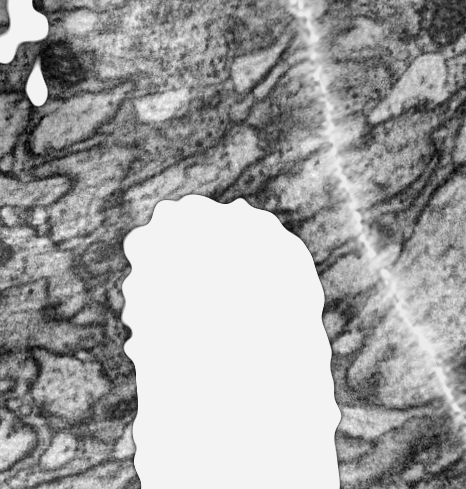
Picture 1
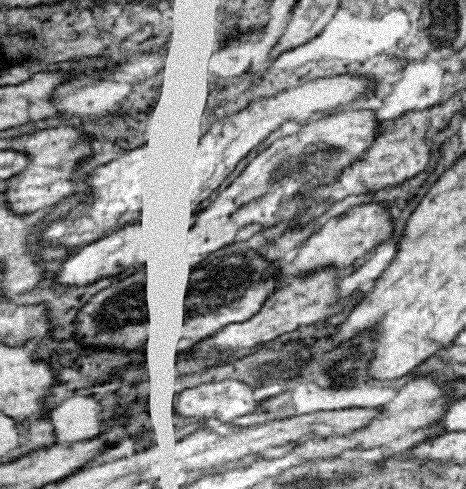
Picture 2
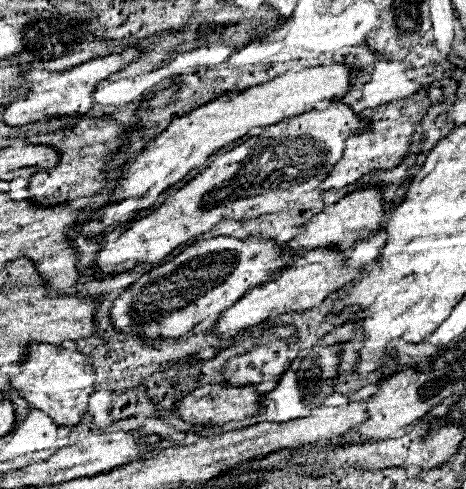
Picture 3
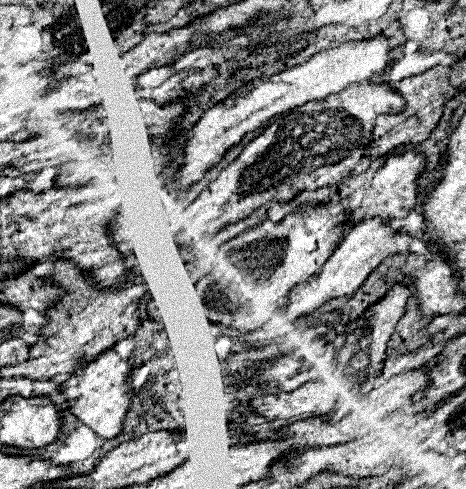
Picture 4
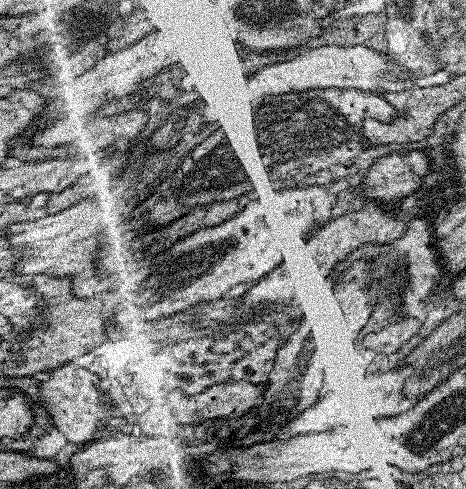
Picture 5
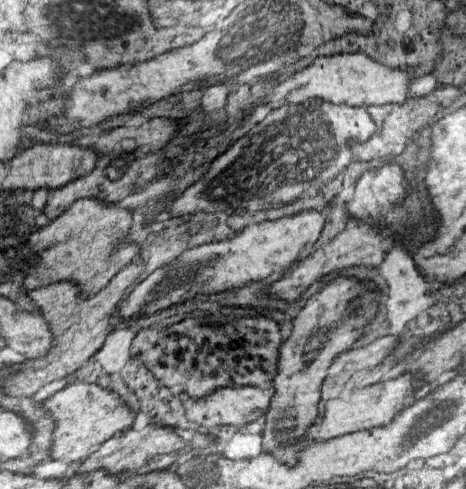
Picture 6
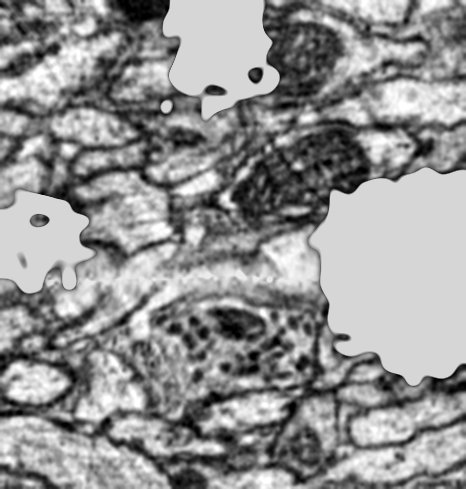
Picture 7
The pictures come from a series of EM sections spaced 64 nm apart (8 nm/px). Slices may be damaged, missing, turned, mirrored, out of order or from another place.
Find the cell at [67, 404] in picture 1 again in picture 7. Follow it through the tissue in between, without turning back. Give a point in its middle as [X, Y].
[111, 388]

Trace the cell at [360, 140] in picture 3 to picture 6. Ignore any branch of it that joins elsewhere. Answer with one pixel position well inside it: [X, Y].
[397, 124]

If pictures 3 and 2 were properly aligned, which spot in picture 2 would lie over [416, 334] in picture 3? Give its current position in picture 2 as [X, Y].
[443, 332]

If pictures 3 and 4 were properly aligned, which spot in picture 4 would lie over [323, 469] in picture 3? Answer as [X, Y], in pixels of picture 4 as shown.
[381, 461]

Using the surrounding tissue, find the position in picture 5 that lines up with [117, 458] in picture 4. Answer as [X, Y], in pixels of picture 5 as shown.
[80, 459]

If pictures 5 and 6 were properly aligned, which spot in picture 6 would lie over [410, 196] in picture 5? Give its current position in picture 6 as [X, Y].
[377, 224]

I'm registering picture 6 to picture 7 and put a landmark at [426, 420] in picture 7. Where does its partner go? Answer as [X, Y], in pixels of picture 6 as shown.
[413, 399]

